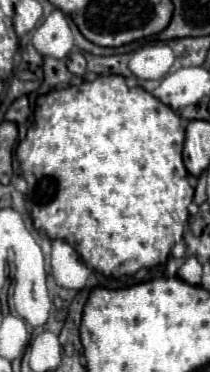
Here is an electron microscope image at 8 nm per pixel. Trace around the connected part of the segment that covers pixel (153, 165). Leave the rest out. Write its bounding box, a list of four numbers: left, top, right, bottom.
[16,76,194,276]

